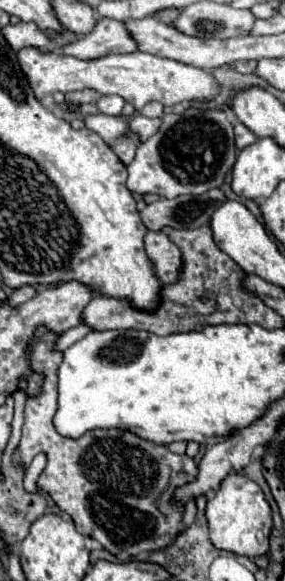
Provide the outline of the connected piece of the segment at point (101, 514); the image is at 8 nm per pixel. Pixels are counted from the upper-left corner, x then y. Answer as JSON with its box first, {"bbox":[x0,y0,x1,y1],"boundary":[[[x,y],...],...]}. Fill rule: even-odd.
{"bbox":[20,329,198,559],"boundary":[[[38,329],[30,347],[32,369],[44,373],[46,381],[42,393],[26,401],[20,441],[20,457],[24,457],[24,465],[30,465],[38,453],[48,455],[48,465],[38,479],[38,487],[72,517],[82,535],[96,539],[112,555],[128,559],[142,551],[166,549],[180,535],[184,515],[184,507],[178,507],[172,501],[172,493],[178,483],[186,485],[196,477],[198,469],[194,459],[176,455],[166,445],[144,441],[120,429],[100,429],[98,437],[94,431],[84,433],[80,439],[62,437],[52,425],[58,399],[56,369],[60,365],[60,353],[54,351],[56,339],[54,333]],[[176,471],[180,471],[180,481],[174,481]]]}

